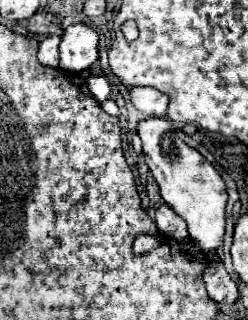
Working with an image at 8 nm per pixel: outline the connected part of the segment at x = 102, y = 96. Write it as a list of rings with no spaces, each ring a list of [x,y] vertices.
[[[90,76],[90,92],[94,94],[94,98],[98,100],[98,102],[104,102],[108,96],[110,96],[110,92],[114,90],[114,86],[116,86],[116,80],[110,76]]]

